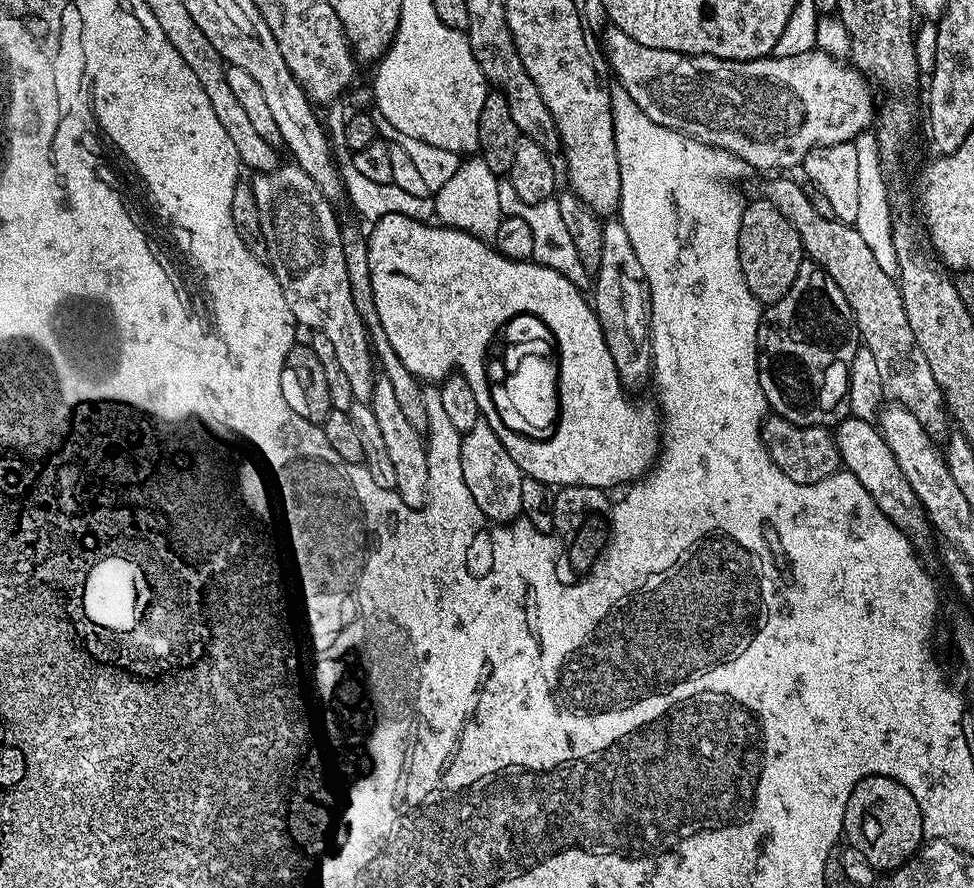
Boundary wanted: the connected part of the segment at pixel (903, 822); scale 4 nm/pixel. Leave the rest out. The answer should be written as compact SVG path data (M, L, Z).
M868 776L854 786L846 802L843 835L847 843L866 854L873 870L895 870L912 859L925 843L924 819L915 792L889 776Z

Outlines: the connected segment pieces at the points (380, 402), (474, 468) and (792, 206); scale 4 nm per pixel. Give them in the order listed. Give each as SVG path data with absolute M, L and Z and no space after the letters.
M380 374L373 379L370 399L374 418L382 430L382 442L386 442L386 454L394 466L395 491L411 508L423 508L428 503L428 449L422 432L410 424L398 404L394 386L386 375Z
M479 422L467 433L463 433L460 444L460 457L462 458L462 478L466 478L466 486L470 486L470 494L474 502L478 502L478 510L485 521L495 522L497 525L504 526L509 522L515 521L521 515L522 506L522 482L524 481L524 471L514 462L507 453L506 446L487 422Z
M796 180L791 184L780 184L780 204L776 209L779 211L784 208L784 216L790 222L790 226L798 230L805 253L815 260L822 270L826 270L826 274L834 278L838 290L842 290L852 316L856 319L856 330L860 334L861 341L870 350L870 354L874 354L878 374L882 374L887 395L889 397L892 395L895 401L909 408L911 412L916 406L916 400L944 398L944 396L932 396L932 392L940 387L934 386L936 379L934 374L930 374L930 362L926 362L926 354L922 354L922 350L916 345L914 330L910 330L910 318L906 318L906 306L902 302L899 283L893 277L887 276L882 266L878 266L870 246L866 246L862 234L858 234L858 230L853 225L843 224L841 220L835 218L820 216L818 210L814 210L808 192L800 188L801 185Z

